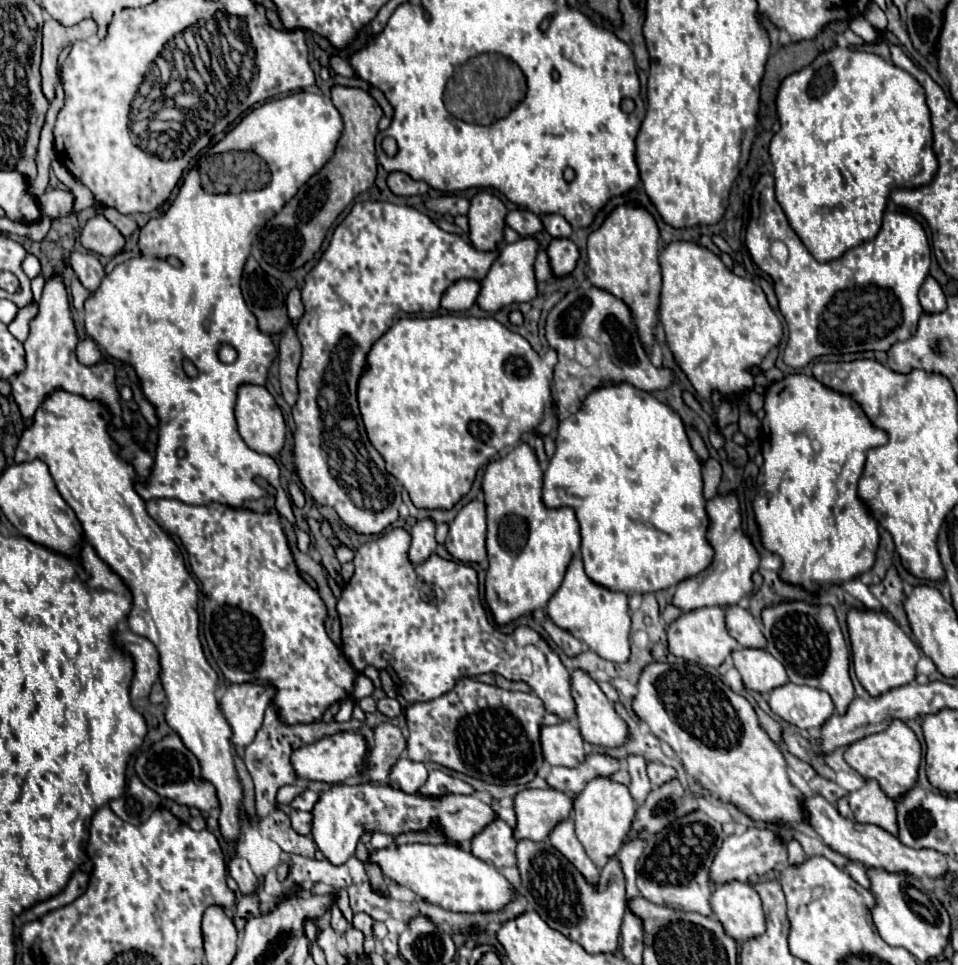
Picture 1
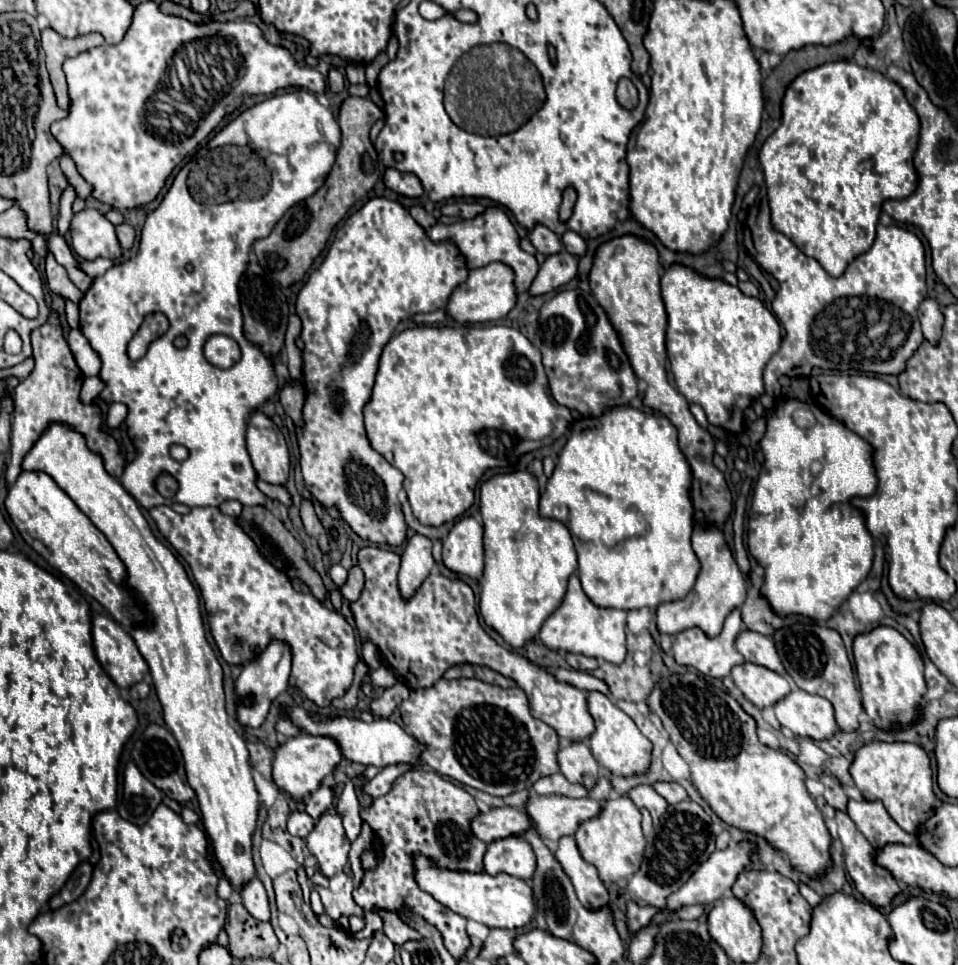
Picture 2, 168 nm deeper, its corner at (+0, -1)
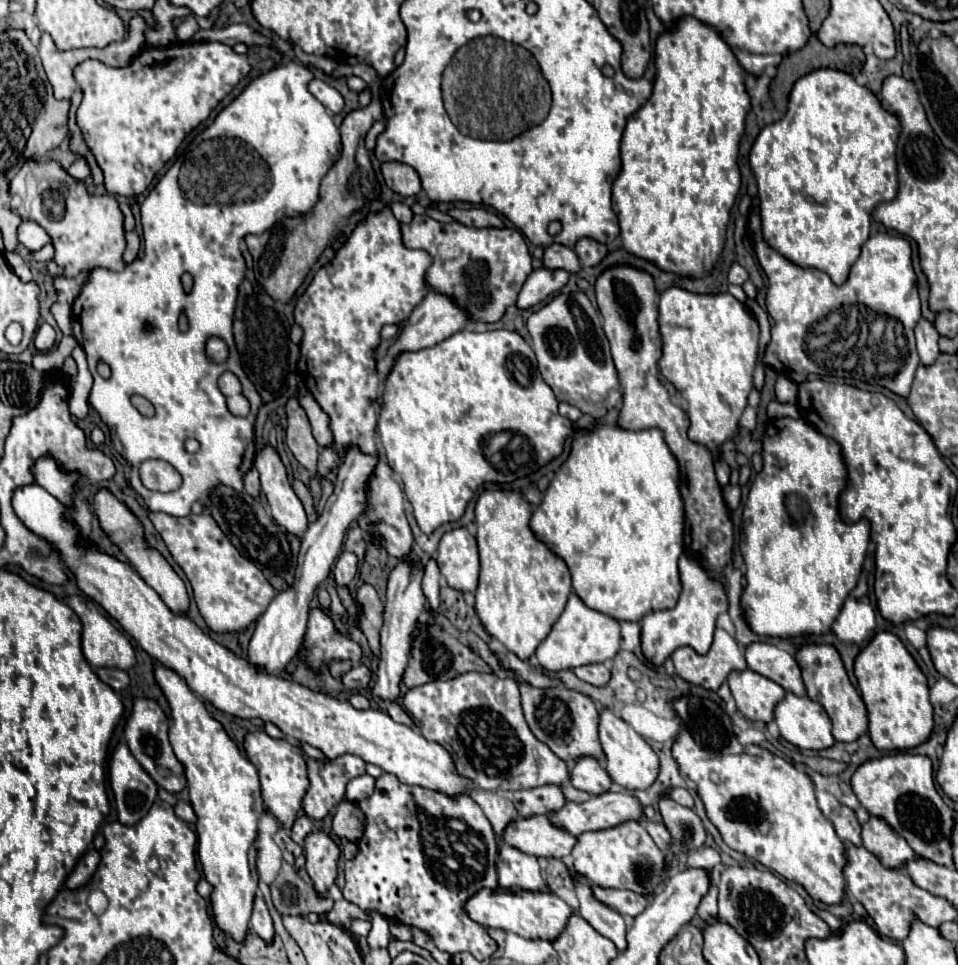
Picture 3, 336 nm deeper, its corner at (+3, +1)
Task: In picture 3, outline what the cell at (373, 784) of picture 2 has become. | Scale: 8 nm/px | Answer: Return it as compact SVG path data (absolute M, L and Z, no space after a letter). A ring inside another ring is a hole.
M361 775L357 779L351 779L347 783L347 801L359 803L359 801L367 799L373 793L373 783L375 783L375 779L371 775Z

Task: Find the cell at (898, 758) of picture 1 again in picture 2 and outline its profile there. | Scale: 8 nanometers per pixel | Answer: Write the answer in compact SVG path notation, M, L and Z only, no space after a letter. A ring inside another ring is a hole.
M872 741L868 745L862 745L850 765L850 773L864 799L880 799L890 817L912 835L916 835L916 829L920 829L920 823L924 823L924 817L928 817L928 813L932 813L932 807L936 805L930 759L926 751L914 743Z

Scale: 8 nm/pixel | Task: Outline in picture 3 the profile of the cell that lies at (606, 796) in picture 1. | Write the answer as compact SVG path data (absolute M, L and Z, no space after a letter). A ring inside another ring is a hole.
M629 821L613 829L589 831L577 837L577 845L571 851L573 867L577 875L583 875L591 885L627 889L643 895L645 899L655 897L655 893L669 879L669 867L665 853L653 843L649 833L637 823Z

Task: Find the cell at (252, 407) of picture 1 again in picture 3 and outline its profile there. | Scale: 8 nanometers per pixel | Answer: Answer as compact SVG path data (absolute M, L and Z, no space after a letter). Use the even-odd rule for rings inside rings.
M263 447L255 457L255 469L261 475L261 491L267 497L275 525L301 539L307 529L307 517L277 451L273 447Z

